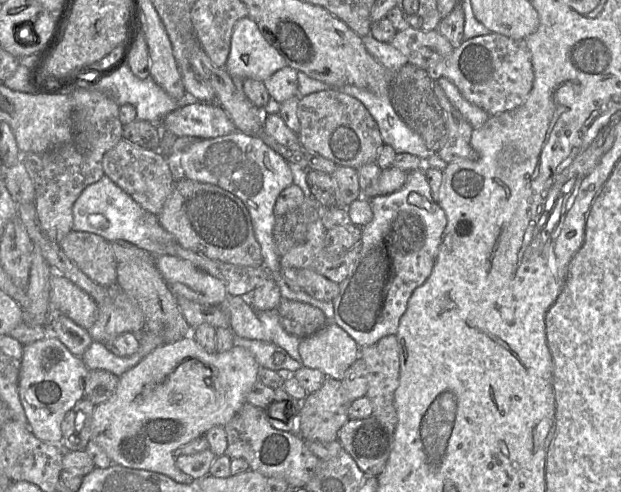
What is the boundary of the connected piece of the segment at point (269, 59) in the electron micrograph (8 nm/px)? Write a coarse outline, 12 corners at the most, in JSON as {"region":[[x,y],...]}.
{"region":[[250,17],[235,23],[225,66],[264,82],[286,66]]}

